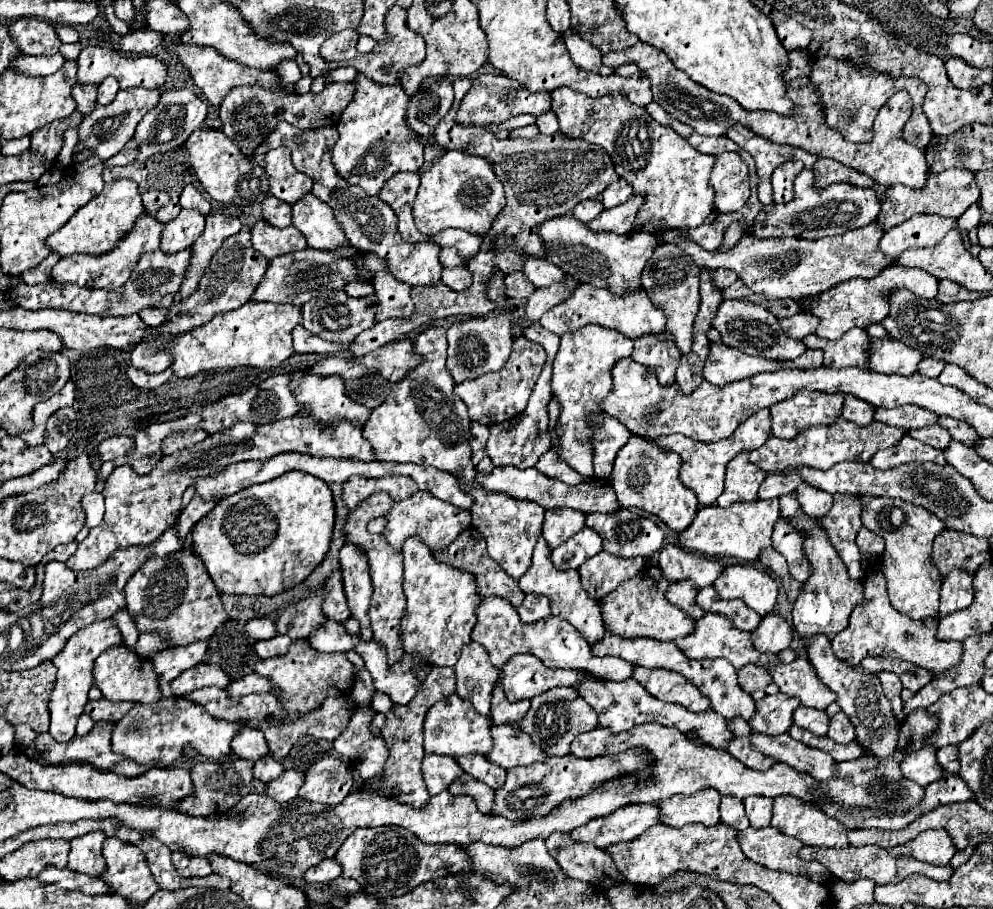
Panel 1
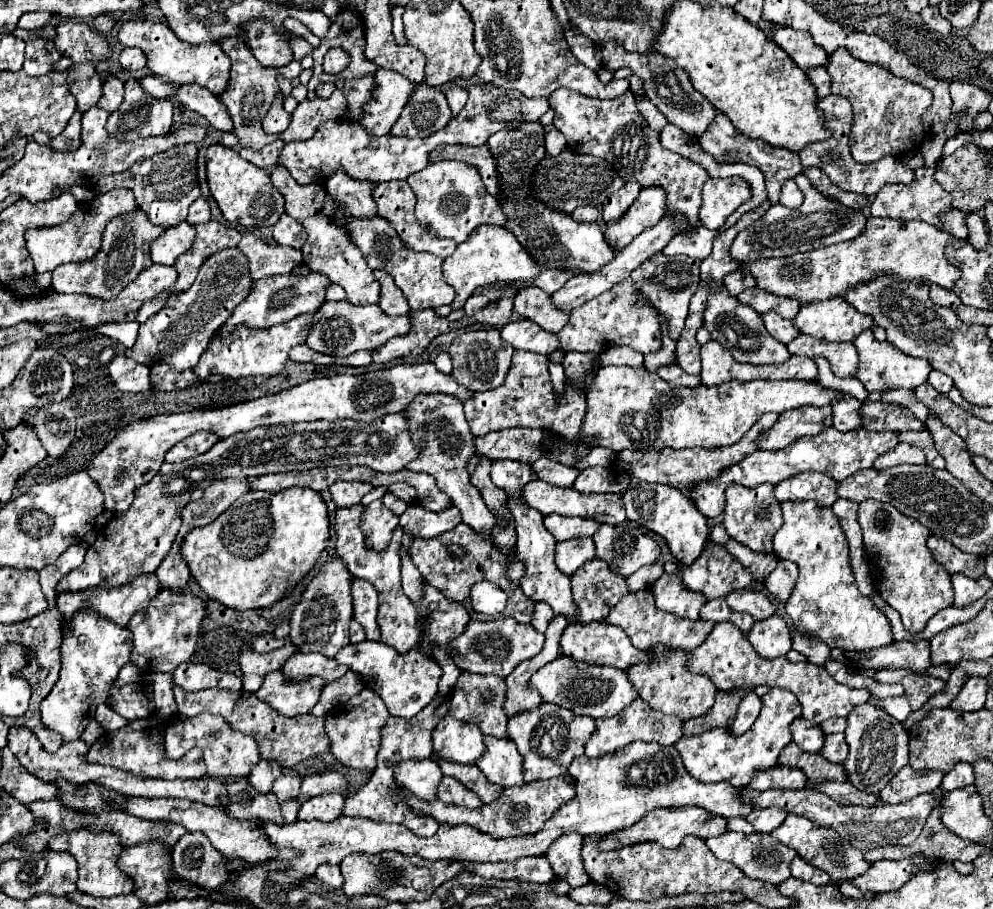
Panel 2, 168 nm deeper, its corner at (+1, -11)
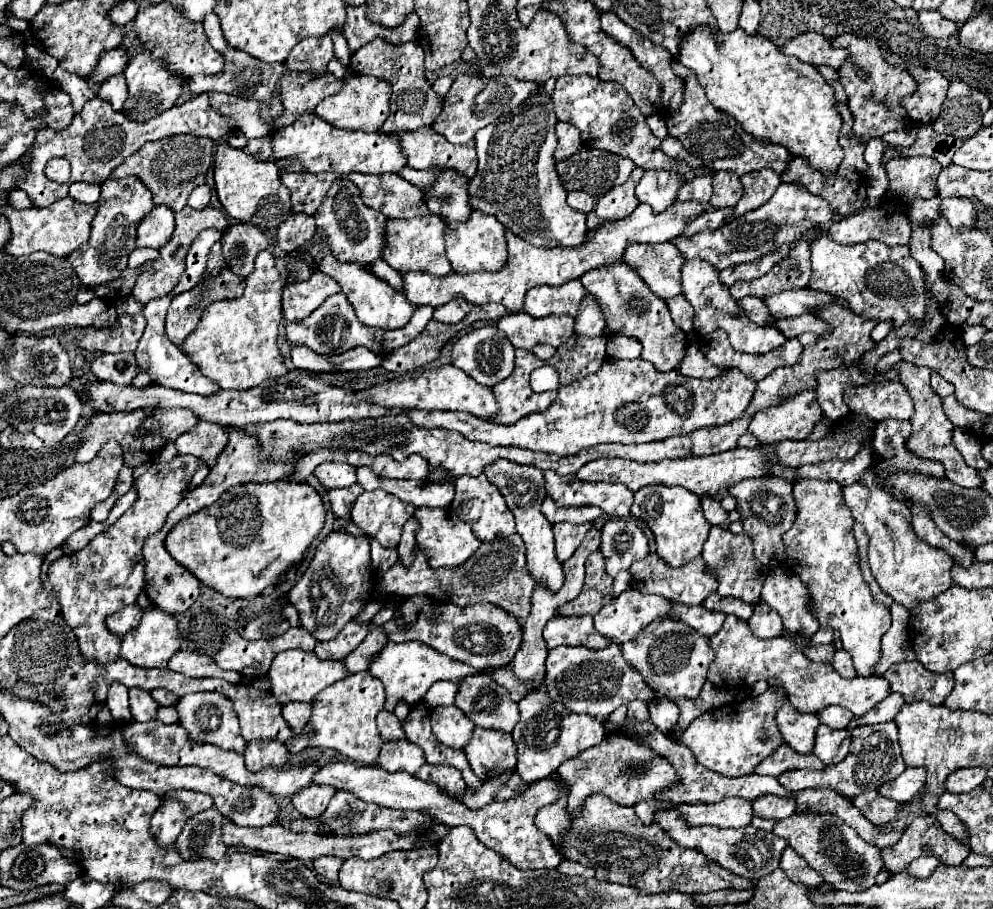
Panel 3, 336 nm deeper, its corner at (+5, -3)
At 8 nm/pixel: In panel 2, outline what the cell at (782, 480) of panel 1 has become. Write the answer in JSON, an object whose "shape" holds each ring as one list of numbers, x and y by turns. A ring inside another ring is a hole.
{"shape":[[800,473,776,485,774,497,778,501,808,501,814,499,820,507,832,507,838,499,838,481,824,473]]}

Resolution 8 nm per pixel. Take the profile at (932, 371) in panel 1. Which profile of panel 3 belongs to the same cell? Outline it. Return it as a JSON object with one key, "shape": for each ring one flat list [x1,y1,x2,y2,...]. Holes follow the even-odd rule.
{"shape":[[932,371,932,389,934,389,934,393,938,393,940,397,946,397,946,395,954,393,954,385,948,383,948,381,946,381,942,375,938,375,936,371]]}

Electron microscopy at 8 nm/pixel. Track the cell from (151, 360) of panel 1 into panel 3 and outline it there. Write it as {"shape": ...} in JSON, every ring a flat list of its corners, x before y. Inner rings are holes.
{"shape":[[216,241,210,249,210,255,208,255,208,265,206,265,206,273,204,273,204,281,200,285,196,285,194,289,190,291,184,291,184,293,178,293,172,303,170,303,170,309,166,313,166,327,164,327,164,333,166,337,182,347,182,343,186,341,186,337,196,329,198,321,202,319,202,311,210,305,210,303,216,303,216,301,222,301,222,299,234,299,234,297,240,297,244,291,244,285,242,285,242,279,238,275,232,273,232,269,228,267,228,263,224,261,222,257,222,243]]}

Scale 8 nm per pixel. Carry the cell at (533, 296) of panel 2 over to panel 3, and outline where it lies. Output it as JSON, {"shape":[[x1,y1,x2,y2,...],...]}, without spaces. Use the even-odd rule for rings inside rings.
{"shape":[[580,279,568,281,562,287,540,285,532,287,524,299,524,313,532,317,548,317,548,315,576,315,580,299,586,295]]}

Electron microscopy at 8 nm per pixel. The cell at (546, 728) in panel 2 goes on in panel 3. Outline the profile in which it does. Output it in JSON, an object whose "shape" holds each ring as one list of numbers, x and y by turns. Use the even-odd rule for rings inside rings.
{"shape":[[536,689,518,701,520,721,512,731,518,747,518,765,516,771,524,783,552,775,560,763,576,757,580,751,600,743,606,737,602,723,592,715,578,715,568,711,562,703,556,703,548,697,544,689]]}

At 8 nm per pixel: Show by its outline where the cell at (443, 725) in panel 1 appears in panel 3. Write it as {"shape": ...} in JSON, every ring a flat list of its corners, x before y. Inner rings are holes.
{"shape":[[436,707,430,717,432,733,440,743,452,749,464,749,470,743,474,725,458,707]]}

